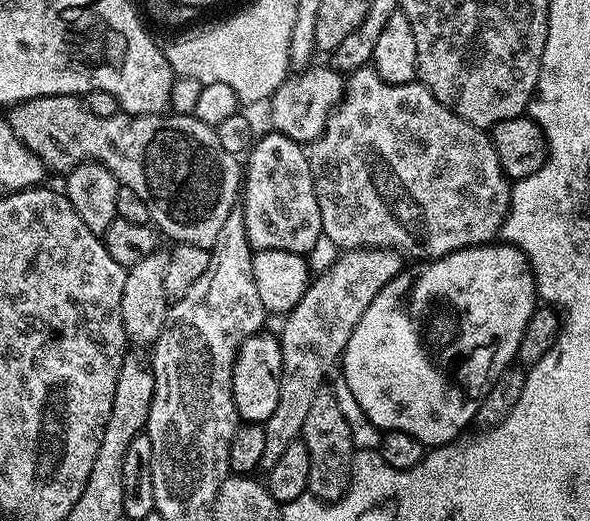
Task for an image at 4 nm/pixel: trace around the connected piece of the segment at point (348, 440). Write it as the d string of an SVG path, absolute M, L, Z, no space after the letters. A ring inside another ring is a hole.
M321 391L316 394L314 404L306 415L306 423L302 427L300 437L306 451L310 451L308 492L325 503L342 499L347 493L351 479L354 446L350 423L346 423L346 415L342 415L342 407L338 407L335 392Z

